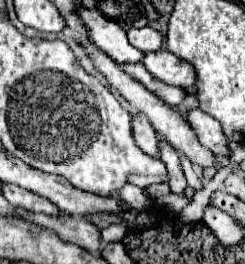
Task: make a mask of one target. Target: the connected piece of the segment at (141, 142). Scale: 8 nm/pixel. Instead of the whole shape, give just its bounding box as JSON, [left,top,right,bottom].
[132,115,158,155]

